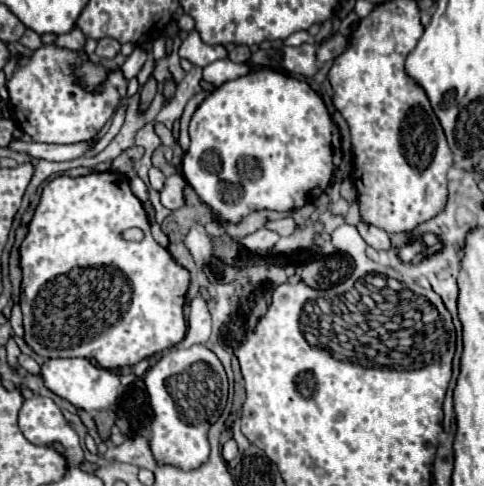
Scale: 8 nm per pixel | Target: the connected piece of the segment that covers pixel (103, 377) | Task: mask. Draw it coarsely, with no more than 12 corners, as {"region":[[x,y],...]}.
{"region":[[88,358],[42,364],[46,386],[86,412],[116,402],[120,376]]}

